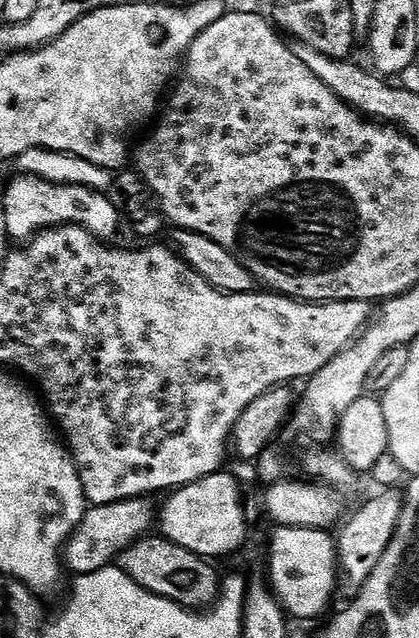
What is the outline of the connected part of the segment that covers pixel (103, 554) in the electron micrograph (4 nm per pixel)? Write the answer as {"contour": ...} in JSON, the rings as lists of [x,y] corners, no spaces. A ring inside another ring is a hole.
{"contour":[[[137,497],[90,507],[76,530],[69,535],[69,542],[63,549],[64,567],[68,571],[70,568],[77,576],[108,567],[120,557],[123,549],[129,548],[134,541],[152,531],[151,526],[153,524],[154,527],[157,520],[157,508],[153,502],[150,497]]]}

